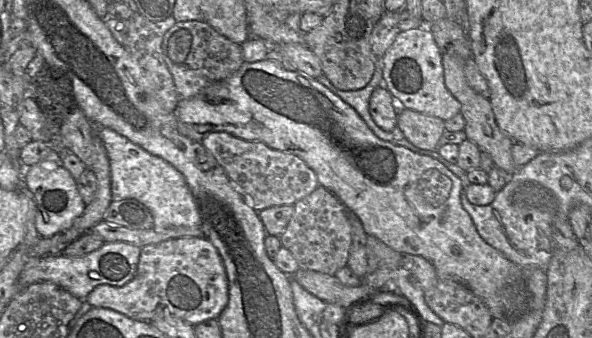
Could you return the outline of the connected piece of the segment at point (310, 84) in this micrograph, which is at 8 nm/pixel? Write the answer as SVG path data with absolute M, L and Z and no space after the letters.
M276 61L244 62L230 77L205 87L190 99L180 99L173 113L177 119L179 132L194 141L201 142L211 132L228 132L238 138L247 141L263 142L270 148L298 156L316 173L319 185L338 197L347 210L350 210L359 218L367 235L376 237L401 254L422 256L434 266L439 279L454 280L462 283L484 302L493 318L507 318L507 292L512 285L521 282L522 268L510 261L501 252L488 245L481 238L470 215L461 204L461 193L463 190L461 180L435 158L415 153L405 147L377 137L353 107L328 87L318 82L317 79L300 71L288 71Z

